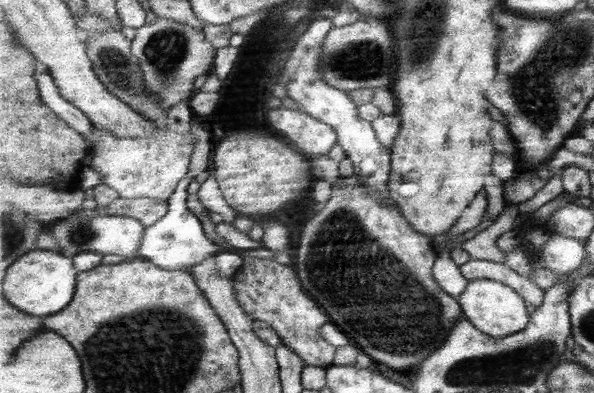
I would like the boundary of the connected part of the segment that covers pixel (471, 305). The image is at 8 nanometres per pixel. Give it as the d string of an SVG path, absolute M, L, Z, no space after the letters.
M480 278L471 282L459 301L465 310L465 316L478 329L496 339L522 333L529 328L532 321L527 300L521 294L518 294L514 287L494 279Z

